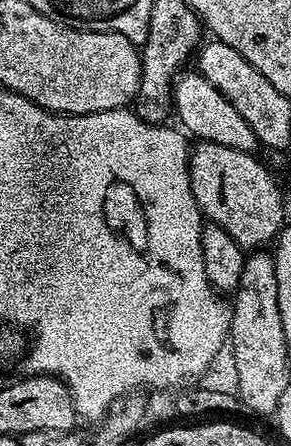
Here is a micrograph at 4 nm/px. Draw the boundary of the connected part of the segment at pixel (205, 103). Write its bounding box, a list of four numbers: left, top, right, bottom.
[171,72,257,153]

